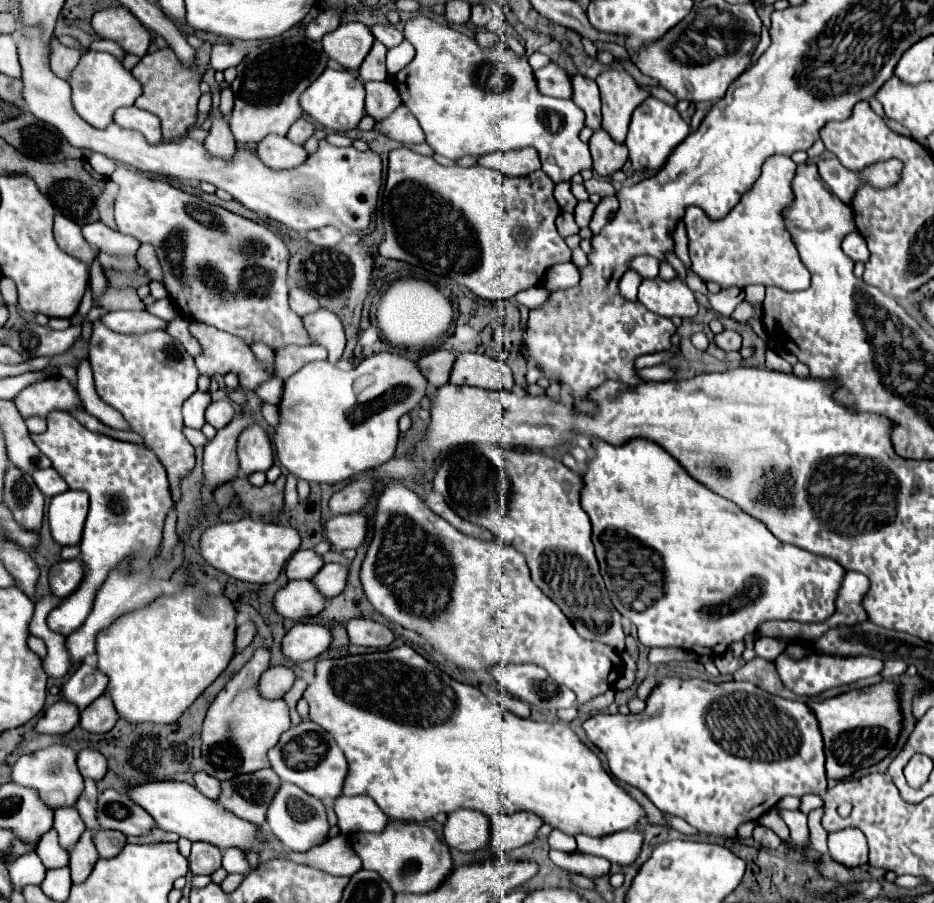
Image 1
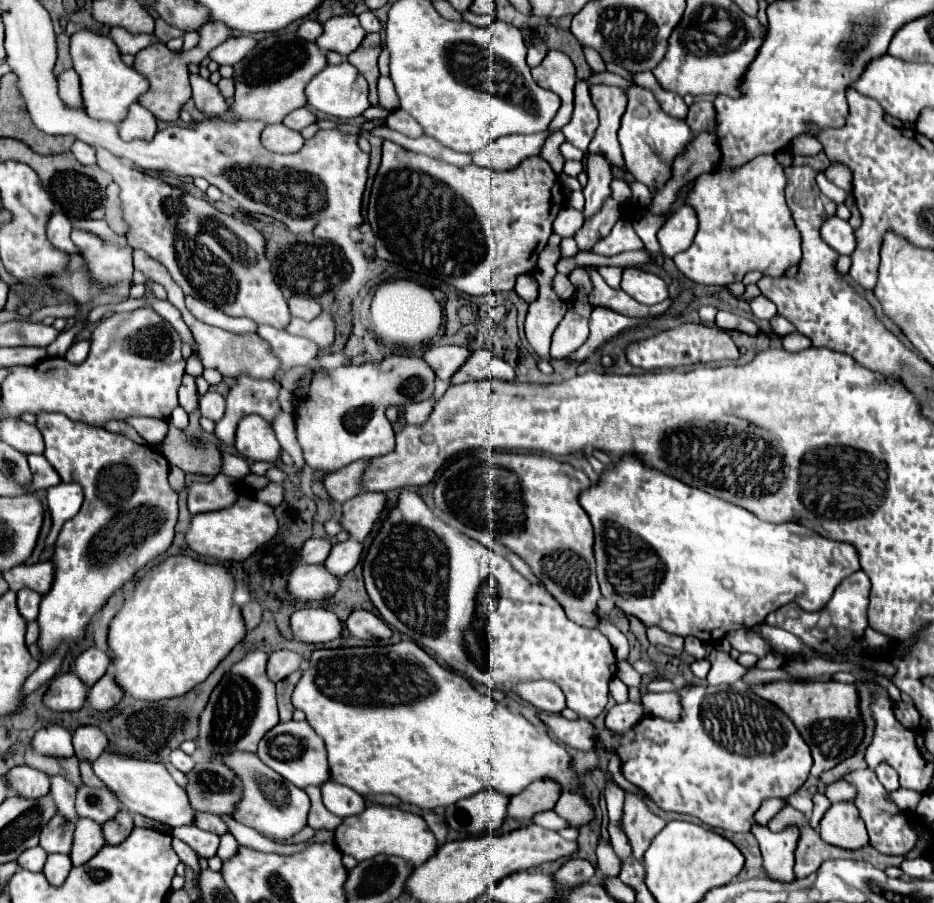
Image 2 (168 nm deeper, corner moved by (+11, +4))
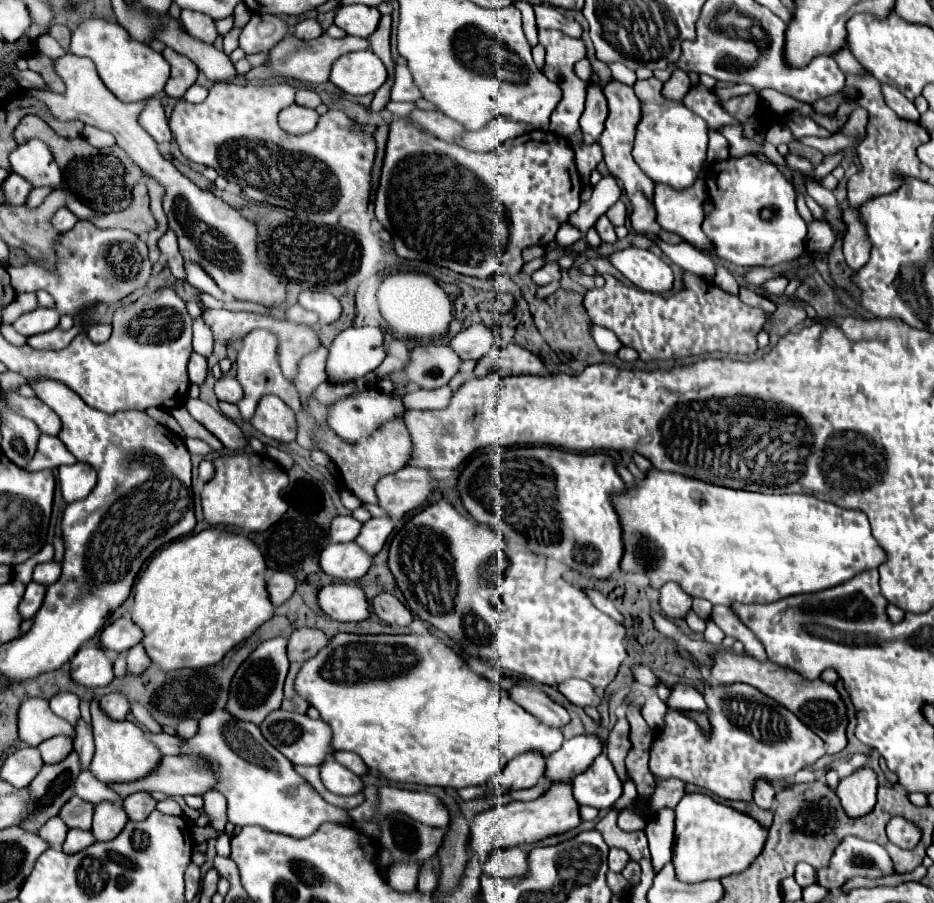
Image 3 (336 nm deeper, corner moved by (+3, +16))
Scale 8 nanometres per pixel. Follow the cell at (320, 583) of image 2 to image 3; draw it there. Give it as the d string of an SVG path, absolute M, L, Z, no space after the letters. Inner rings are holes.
M356 542L330 544L320 554L320 566L326 574L338 580L358 580L372 566L372 554L360 548Z

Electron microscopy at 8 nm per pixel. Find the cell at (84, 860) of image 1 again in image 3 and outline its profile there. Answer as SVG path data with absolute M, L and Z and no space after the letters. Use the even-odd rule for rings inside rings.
M100 802L94 810L92 832L96 840L112 840L126 826L128 816L122 802Z

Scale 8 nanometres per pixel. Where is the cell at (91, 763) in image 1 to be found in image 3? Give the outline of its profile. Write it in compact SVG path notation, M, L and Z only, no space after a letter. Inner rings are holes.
M110 692L110 694L102 696L100 706L104 708L104 712L108 712L108 716L112 716L116 720L124 720L130 710L130 702L122 692Z

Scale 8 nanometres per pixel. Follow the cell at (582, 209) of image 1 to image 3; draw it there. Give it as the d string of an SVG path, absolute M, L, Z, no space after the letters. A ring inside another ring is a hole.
M562 224L562 228L560 228L558 234L556 234L556 242L558 242L560 246L572 246L572 244L576 244L578 240L580 240L580 236L578 236L576 228L568 228L568 224Z

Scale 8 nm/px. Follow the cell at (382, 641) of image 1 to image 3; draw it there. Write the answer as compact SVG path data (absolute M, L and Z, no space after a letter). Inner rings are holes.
M378 594L372 600L374 612L388 624L398 624L398 626L408 626L414 620L414 614L392 594Z

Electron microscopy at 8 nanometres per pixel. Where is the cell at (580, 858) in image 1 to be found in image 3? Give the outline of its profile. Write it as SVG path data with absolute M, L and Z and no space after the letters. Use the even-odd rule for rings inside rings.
M552 782L550 788L530 802L508 802L500 806L492 806L476 816L470 832L470 850L472 858L484 858L498 846L516 846L516 844L532 844L550 834L560 834L570 828L576 828L582 822L580 806L572 796L572 782Z

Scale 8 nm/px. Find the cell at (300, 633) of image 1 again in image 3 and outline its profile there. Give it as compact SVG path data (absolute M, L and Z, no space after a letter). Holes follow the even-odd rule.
M358 584L324 586L318 594L318 602L332 620L360 622L370 616L370 602Z

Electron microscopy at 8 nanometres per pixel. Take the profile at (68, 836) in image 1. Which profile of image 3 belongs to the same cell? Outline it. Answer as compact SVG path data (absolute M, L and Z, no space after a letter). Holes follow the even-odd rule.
M78 718L78 724L74 728L74 750L80 754L82 768L90 766L92 754L94 754L94 736L92 736L92 726L88 726L82 718Z

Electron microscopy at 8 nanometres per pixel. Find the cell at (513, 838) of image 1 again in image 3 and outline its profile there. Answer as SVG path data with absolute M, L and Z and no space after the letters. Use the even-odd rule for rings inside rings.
M580 734L566 740L560 750L548 756L546 778L550 782L570 782L578 772L584 772L596 760L596 756L602 754L602 748L604 740L600 740L596 734Z

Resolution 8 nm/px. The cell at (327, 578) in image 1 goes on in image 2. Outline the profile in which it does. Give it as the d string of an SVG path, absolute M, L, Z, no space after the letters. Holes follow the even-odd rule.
M348 538L346 542L342 544L334 544L328 558L324 560L324 568L336 576L336 578L342 578L344 574L348 574L360 560L360 554L362 554L362 544Z

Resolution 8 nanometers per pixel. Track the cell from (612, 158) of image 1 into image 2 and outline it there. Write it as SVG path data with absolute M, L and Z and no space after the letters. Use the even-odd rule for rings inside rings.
M588 154L586 156L586 174L588 174L588 182L584 186L584 196L586 196L584 216L590 218L600 208L600 204L610 196L610 182L614 178L612 164L604 156Z

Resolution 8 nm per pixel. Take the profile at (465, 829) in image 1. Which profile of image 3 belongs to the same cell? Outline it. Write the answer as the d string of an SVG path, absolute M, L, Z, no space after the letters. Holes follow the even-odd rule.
M524 752L508 762L500 776L490 782L498 782L504 788L530 788L536 786L546 776L546 756L540 752Z

